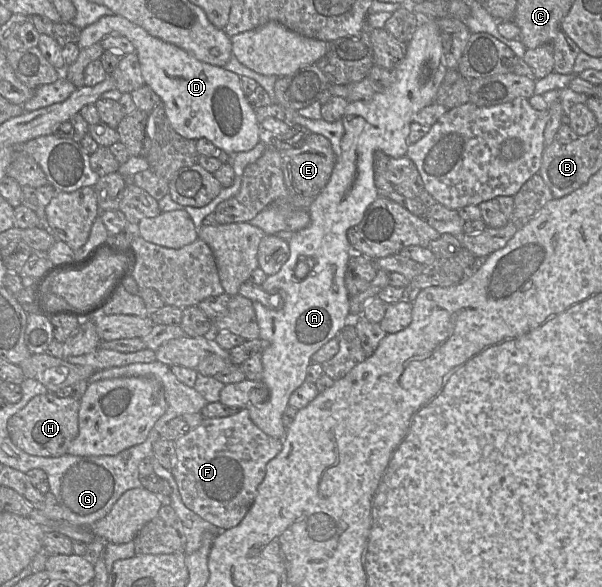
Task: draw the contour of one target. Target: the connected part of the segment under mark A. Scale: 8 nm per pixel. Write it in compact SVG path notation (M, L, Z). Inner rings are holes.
M423 18L411 40L402 61L395 67L395 80L369 100L349 102L341 118L344 135L341 140L341 155L336 157L336 164L329 182L321 193L314 198L308 212L311 222L308 227L294 232L289 241L290 255L279 272L267 277L261 287L265 291L279 290L284 298L281 309L270 309L258 301L253 301L257 322L260 328L259 339L264 343L262 351L262 381L269 389L269 399L261 405L248 405L250 418L254 424L267 435L282 439L286 433L282 415L289 406L291 394L306 379L311 358L323 345L337 337L339 331L351 321L350 296L345 285L345 273L352 248L347 238L347 231L358 225L368 207L379 197L374 182L374 153L382 151L393 158L406 155L408 135L413 118L422 108L434 103L437 91L447 72L444 64L443 46L436 19ZM306 257L313 261L313 268L302 280L294 275L298 261Z

